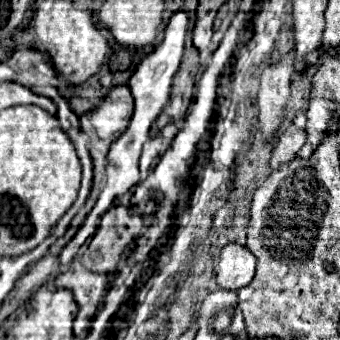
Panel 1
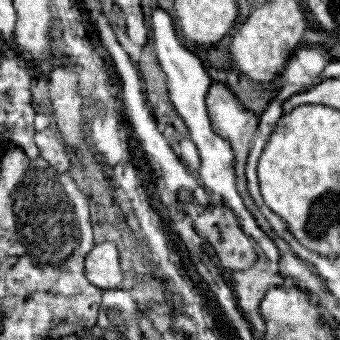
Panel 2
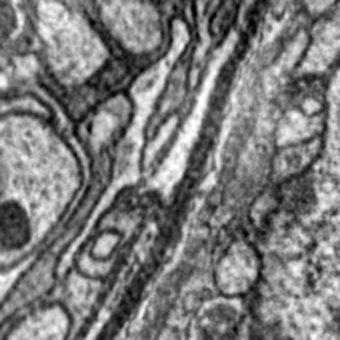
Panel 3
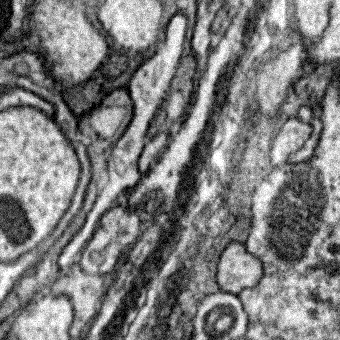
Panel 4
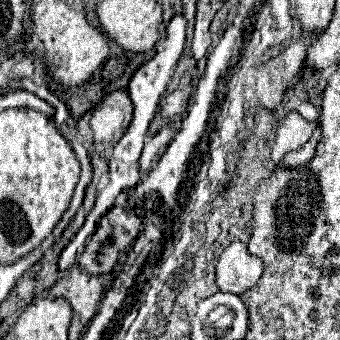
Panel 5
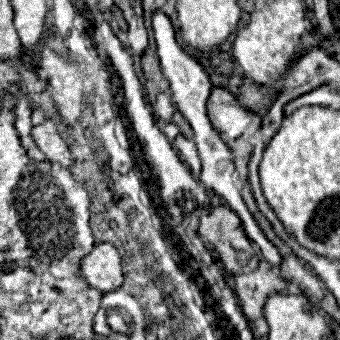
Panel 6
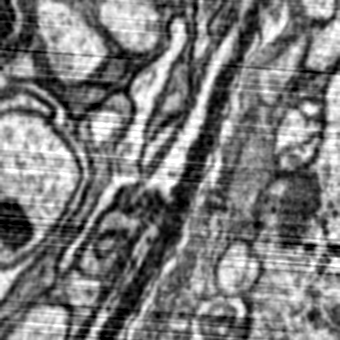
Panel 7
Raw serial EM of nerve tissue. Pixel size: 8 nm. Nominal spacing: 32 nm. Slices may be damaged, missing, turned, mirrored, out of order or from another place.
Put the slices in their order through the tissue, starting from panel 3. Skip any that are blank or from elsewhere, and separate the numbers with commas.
3, 7, 5, 4, 6, 1, 2

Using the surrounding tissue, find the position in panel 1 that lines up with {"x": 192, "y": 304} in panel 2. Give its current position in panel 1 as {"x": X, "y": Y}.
{"x": 147, "y": 304}

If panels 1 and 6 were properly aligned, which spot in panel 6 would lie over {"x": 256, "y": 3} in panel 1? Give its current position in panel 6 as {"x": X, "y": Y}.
{"x": 83, "y": 3}

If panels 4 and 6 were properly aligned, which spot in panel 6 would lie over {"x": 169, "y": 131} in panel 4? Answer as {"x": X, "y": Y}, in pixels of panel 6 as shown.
{"x": 170, "y": 131}

